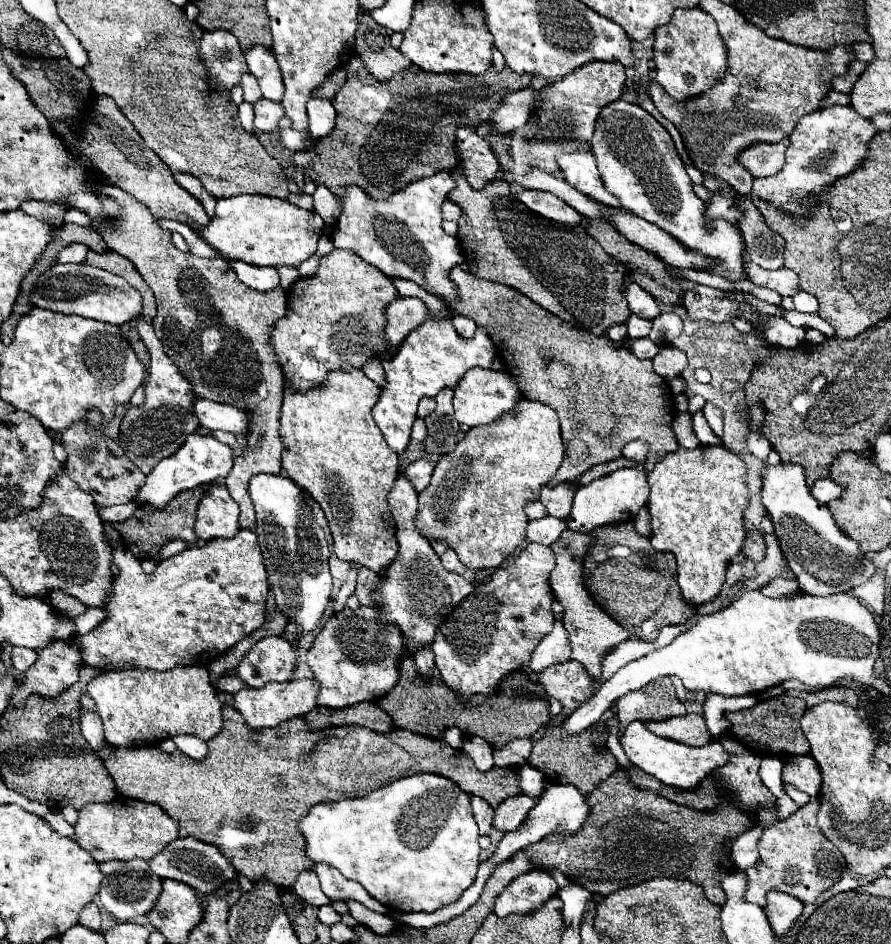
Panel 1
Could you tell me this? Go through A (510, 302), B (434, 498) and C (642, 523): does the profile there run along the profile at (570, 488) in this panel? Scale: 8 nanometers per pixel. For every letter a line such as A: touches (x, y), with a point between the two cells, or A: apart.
A: touches (563, 481)
B: touches (541, 488)
C: apart

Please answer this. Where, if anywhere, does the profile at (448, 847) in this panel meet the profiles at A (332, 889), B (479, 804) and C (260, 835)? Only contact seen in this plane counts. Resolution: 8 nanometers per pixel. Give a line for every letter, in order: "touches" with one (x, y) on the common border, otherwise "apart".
A: touches (354, 881)
B: touches (473, 817)
C: touches (368, 793)

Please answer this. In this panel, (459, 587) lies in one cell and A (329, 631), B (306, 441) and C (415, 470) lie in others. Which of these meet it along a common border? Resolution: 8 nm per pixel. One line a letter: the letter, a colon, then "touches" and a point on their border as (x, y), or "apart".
A: touches (391, 622)
B: touches (395, 524)
C: touches (409, 480)

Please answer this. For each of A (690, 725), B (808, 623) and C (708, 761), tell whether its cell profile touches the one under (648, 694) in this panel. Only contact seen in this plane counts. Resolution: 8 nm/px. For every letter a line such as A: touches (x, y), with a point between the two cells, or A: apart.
A: touches (665, 719)
B: touches (640, 687)
C: touches (629, 723)

